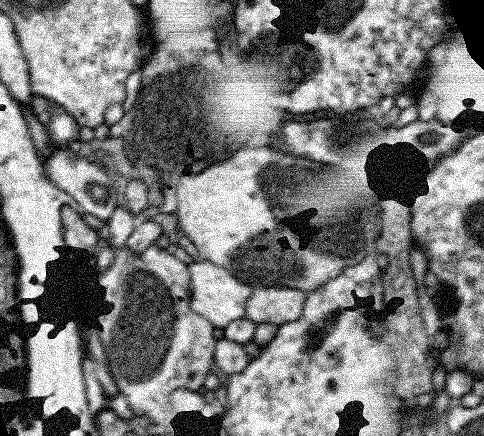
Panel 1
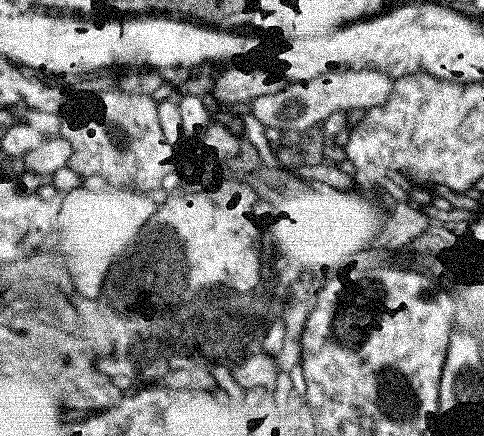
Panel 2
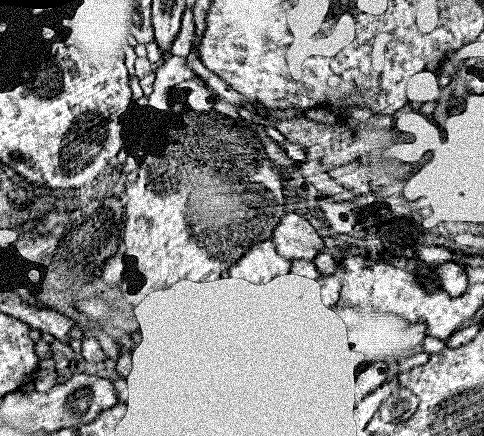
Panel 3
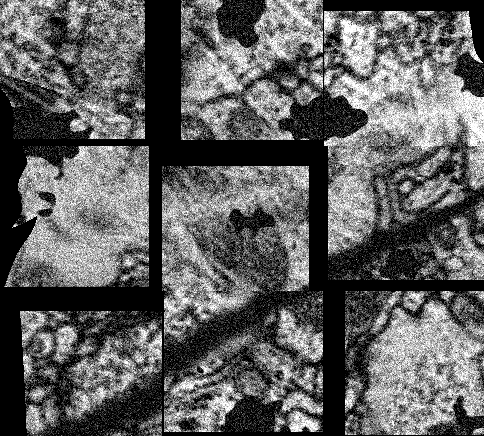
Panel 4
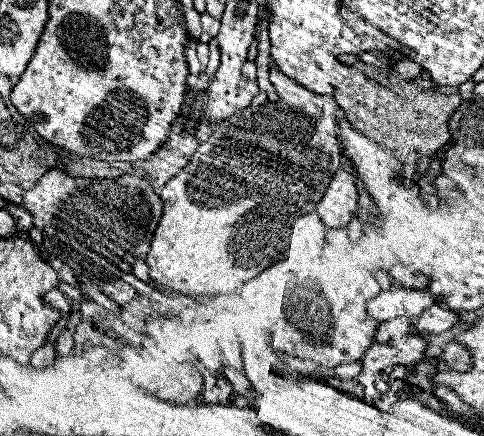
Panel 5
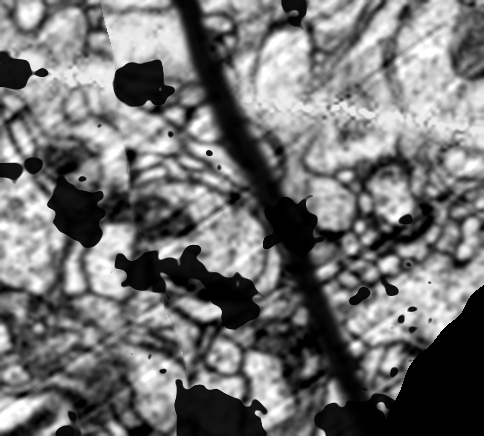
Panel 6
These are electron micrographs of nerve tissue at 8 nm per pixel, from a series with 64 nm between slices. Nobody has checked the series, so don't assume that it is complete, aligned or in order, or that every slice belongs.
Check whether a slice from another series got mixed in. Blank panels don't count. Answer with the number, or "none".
6

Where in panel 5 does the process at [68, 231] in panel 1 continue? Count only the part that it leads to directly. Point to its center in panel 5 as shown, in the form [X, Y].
[178, 382]

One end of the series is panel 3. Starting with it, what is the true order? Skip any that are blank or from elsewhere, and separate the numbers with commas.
3, 2, 5, 4, 1

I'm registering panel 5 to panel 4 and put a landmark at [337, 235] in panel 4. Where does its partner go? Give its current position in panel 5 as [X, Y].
[185, 246]

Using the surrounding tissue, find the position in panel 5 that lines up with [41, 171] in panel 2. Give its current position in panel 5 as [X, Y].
[409, 291]

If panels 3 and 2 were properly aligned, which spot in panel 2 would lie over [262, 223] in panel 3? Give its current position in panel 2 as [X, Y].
[122, 269]

